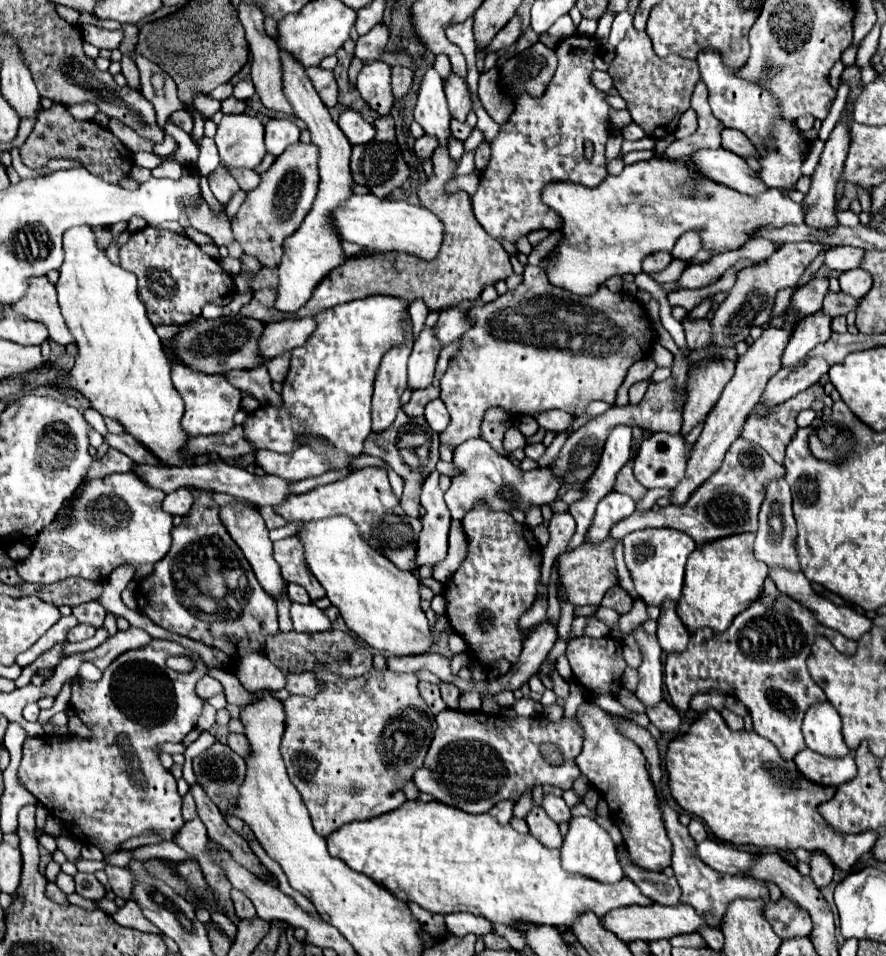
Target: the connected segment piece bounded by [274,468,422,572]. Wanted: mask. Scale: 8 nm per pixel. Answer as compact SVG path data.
M362 468L350 472L346 478L318 486L306 494L298 496L288 496L284 504L274 506L274 512L286 518L288 522L292 520L302 520L302 522L314 522L320 518L328 516L348 516L360 530L360 536L366 540L368 546L376 548L382 556L392 560L400 570L410 570L416 572L416 540L420 534L420 520L410 518L404 514L400 508L398 496L392 492L386 468Z

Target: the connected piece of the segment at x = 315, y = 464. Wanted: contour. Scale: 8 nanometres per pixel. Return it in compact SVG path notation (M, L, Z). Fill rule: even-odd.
M300 446L292 454L260 450L254 454L254 464L260 466L266 474L272 474L272 476L278 476L278 478L290 480L290 482L320 476L322 472L328 470L328 462L322 456L316 456L306 446Z

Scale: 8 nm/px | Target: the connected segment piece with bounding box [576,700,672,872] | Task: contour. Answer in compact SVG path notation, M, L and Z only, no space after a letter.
M586 700L576 714L584 726L584 748L582 754L576 756L576 764L580 772L590 780L590 784L604 796L610 808L610 818L620 828L632 860L636 860L636 864L646 870L662 872L672 864L672 842L664 828L660 800L646 770L644 754L632 740L620 736L620 732L614 730L610 712L590 702L592 700Z

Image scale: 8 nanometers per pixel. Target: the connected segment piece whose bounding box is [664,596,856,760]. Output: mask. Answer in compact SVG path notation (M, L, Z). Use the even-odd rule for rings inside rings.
M762 596L738 614L726 632L714 632L710 628L696 630L684 652L670 652L666 656L664 682L672 704L684 712L694 694L708 692L710 688L722 690L748 708L756 734L776 744L784 760L794 760L794 756L806 748L800 730L806 710L826 700L822 688L812 682L806 668L806 658L810 656L816 636L826 636L834 648L846 656L856 654L854 640L820 624L814 614L794 598Z

